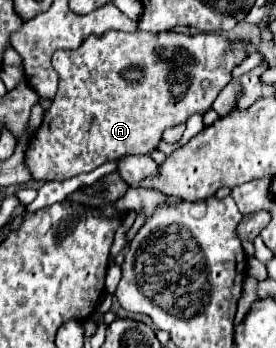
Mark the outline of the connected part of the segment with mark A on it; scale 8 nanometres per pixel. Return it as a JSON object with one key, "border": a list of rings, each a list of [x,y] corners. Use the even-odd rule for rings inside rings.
{"border":[[[105,32],[101,36],[87,36],[87,40],[81,42],[81,46],[75,48],[75,50],[57,50],[53,54],[53,68],[59,74],[59,90],[57,90],[57,96],[53,98],[53,106],[45,112],[43,124],[37,130],[35,138],[31,140],[31,144],[27,148],[27,156],[25,156],[25,162],[27,162],[33,178],[35,180],[45,180],[45,182],[47,180],[67,180],[67,178],[73,178],[73,176],[83,174],[83,172],[93,172],[101,164],[117,160],[125,154],[149,154],[151,150],[157,148],[157,142],[161,140],[161,134],[163,134],[165,128],[183,124],[191,114],[197,114],[197,112],[205,114],[211,108],[211,104],[217,98],[217,94],[221,92],[221,88],[231,80],[233,66],[249,56],[247,48],[249,48],[247,44],[243,44],[243,42],[241,44],[237,44],[237,42],[231,44],[229,38],[219,36],[219,34],[187,36],[187,34],[179,34],[179,32],[159,32],[159,34],[153,34],[153,32],[133,32],[133,34]]]}

